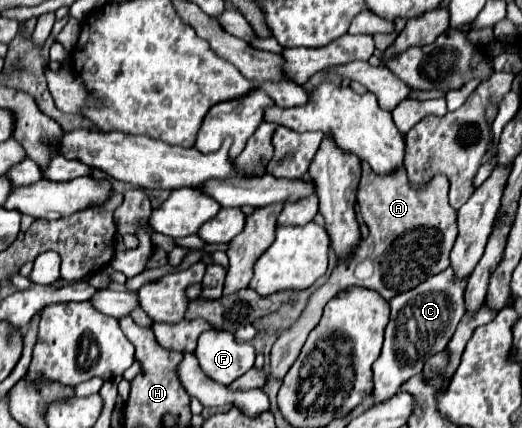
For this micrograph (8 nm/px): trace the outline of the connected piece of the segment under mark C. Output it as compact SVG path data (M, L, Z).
M446 268L444 272L418 284L416 288L402 292L394 296L394 300L390 300L390 322L384 330L382 354L372 368L374 404L390 400L406 380L422 372L424 360L446 350L458 322L464 316L464 290L466 278L460 280L454 276L452 268Z

